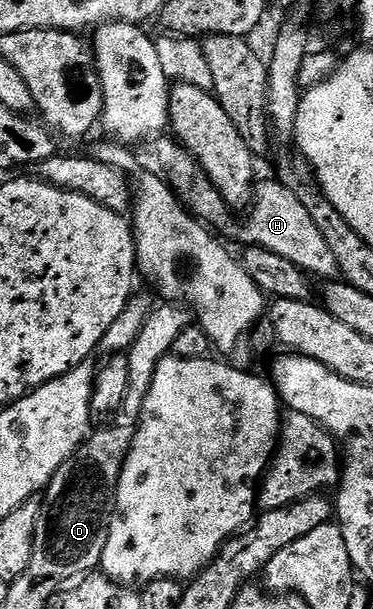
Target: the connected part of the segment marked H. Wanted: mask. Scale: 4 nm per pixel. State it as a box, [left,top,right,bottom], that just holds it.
[239,179,340,279]

